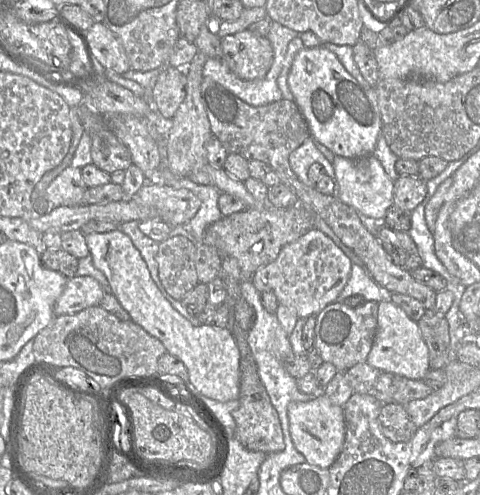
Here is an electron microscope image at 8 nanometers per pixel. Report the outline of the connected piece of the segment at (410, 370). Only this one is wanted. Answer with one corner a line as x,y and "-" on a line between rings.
391,300
378,304
377,330
366,362
381,373
401,375
408,380
423,380
426,373
431,370
428,347
417,322

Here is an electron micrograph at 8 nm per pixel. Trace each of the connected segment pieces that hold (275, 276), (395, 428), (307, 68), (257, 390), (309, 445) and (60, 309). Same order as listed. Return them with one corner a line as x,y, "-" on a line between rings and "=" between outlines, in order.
311,228
296,241
285,245
277,258
266,266
259,268
251,280
260,292
272,291
279,304
296,310
298,319
318,315
327,305
337,301
351,274
352,262
332,238
324,232
=
395,402
382,404
378,421
383,435
394,443
409,441
417,430
405,405
=
304,47
296,54
288,75
288,85
308,124
310,137
335,156
353,159
373,154
381,135
376,87
360,84
347,72
338,57
324,47
=
234,323
232,334
240,351
239,407
232,413
236,422
235,437
245,448
252,451
266,454
281,452
285,446
281,423
259,377
257,364
247,341
247,332
=
321,391
306,402
288,405
292,442
310,465
329,468
339,456
345,441
346,426
343,407
334,405
=
91,276
68,279
65,288
54,306
54,315
68,315
99,305
106,290

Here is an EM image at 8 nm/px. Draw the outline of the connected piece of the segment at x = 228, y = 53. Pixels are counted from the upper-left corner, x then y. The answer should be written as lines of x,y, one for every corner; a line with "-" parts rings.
248,29
221,38
221,46
221,61
243,80
264,78
273,63
270,41

